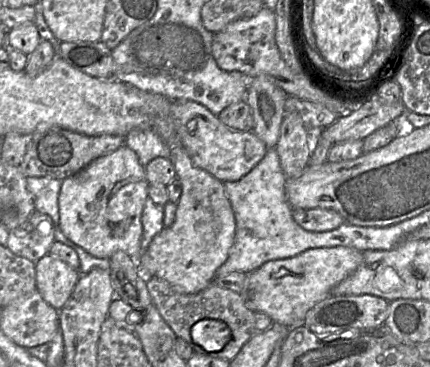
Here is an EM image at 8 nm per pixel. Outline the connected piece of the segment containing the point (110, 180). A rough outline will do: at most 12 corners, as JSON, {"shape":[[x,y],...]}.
{"shape":[[126,145],[62,181],[62,233],[142,254],[145,166]]}

